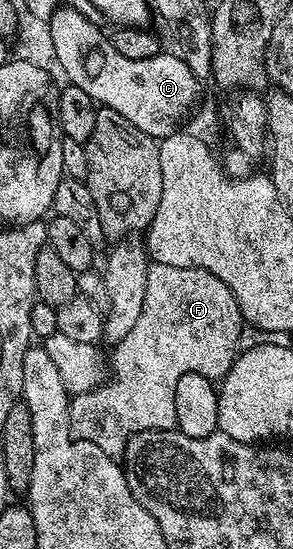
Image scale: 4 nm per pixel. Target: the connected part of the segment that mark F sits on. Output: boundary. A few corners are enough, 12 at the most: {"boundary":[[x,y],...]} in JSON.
{"boundary":[[153,262],[110,381],[71,398],[71,434],[114,458],[173,430],[176,384],[212,381],[242,310],[199,267]]}

